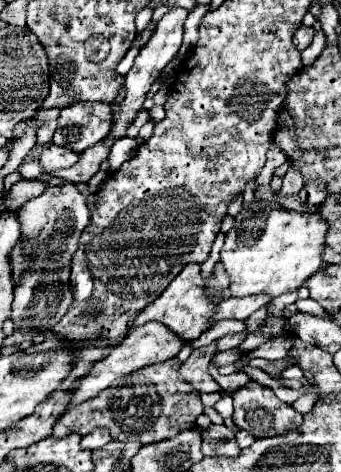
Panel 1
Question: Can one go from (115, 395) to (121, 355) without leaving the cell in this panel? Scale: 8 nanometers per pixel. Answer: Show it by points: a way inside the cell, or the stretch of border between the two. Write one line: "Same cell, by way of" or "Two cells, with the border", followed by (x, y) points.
Two cells, with the border (73, 405), (92, 399), (113, 384), (122, 383)

